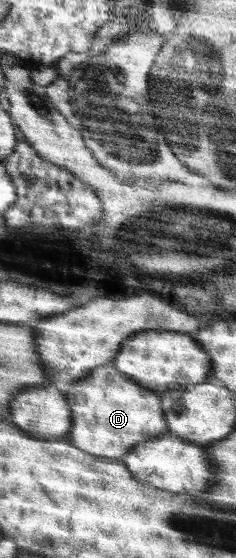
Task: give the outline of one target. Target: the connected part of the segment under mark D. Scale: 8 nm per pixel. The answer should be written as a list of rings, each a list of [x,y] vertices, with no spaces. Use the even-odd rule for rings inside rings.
[[[112,362],[102,365],[101,368],[95,368],[89,376],[79,380],[77,384],[73,384],[63,394],[72,411],[72,424],[67,440],[95,457],[122,459],[135,446],[167,432],[169,422],[167,422],[165,410],[163,410],[162,394],[139,385],[129,375],[121,373]]]

